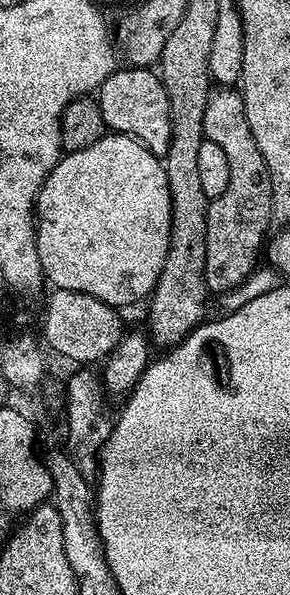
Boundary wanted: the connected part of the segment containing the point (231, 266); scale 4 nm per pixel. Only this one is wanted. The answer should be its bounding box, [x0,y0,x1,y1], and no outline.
[203,87,273,294]

